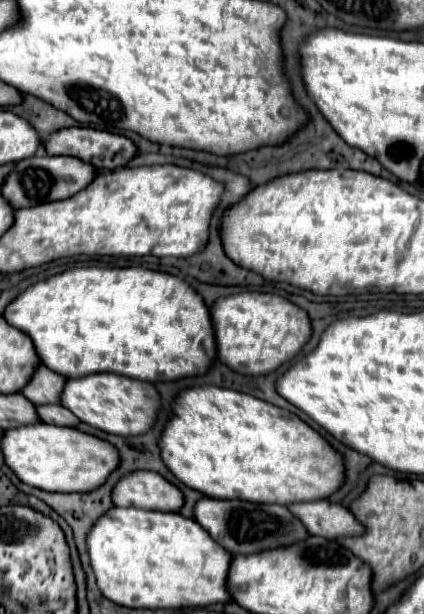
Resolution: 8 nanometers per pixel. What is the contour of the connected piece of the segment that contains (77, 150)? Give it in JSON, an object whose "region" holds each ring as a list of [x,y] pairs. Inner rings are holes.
{"region":[[[64,128],[44,140],[44,148],[50,156],[76,156],[84,162],[90,162],[98,170],[116,170],[126,166],[134,156],[138,156],[138,146],[126,136],[94,130],[94,128]]]}

